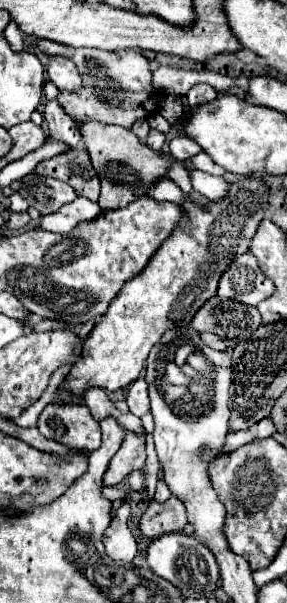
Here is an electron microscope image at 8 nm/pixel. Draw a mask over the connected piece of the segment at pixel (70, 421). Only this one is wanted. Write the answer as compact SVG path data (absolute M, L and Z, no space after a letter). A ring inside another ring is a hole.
M47 404L39 416L37 428L47 440L55 440L67 446L69 450L75 450L81 454L91 454L101 446L101 428L95 422L95 418L89 414L89 408L83 404L63 404L63 406Z

